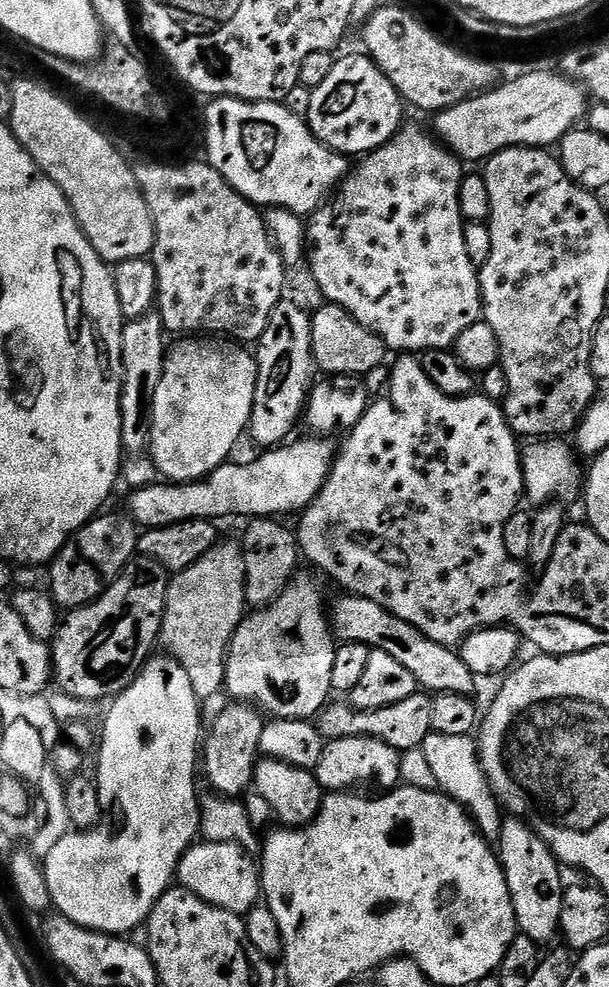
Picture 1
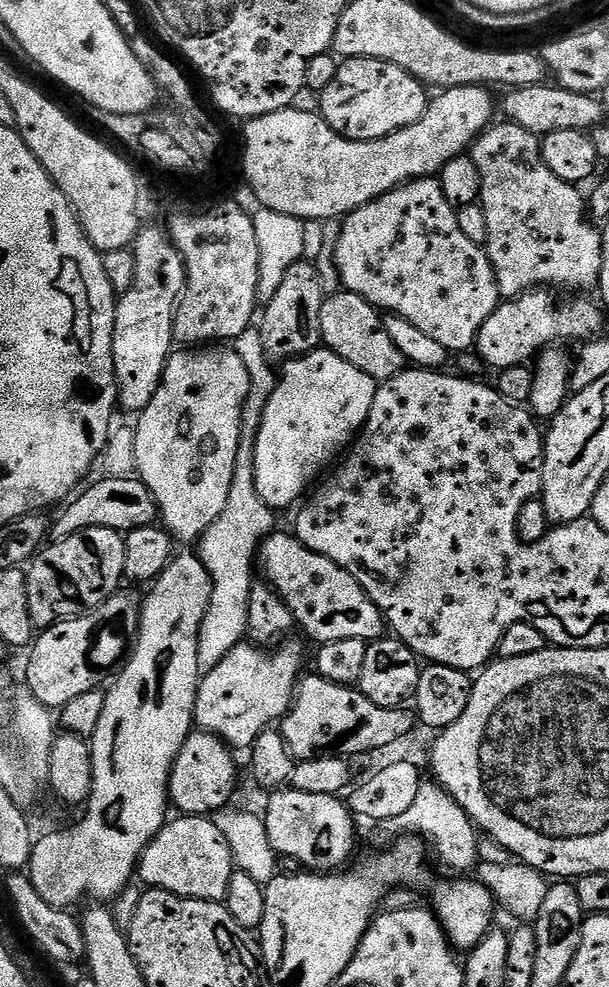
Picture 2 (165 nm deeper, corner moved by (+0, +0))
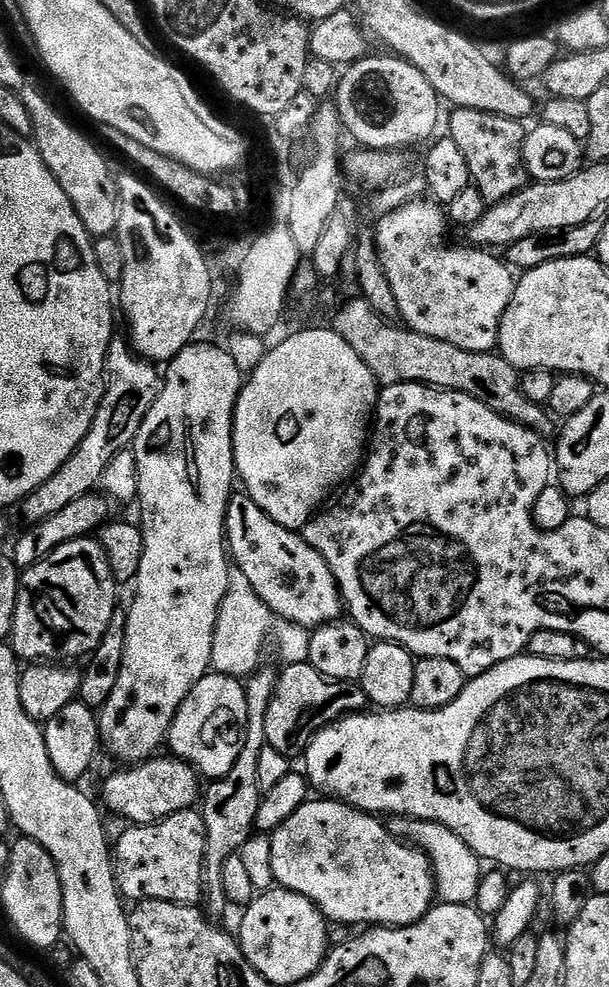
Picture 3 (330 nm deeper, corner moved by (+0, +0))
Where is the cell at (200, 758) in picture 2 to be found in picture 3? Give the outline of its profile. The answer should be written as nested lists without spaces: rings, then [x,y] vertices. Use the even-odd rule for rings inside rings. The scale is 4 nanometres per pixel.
[[[157,754],[147,760],[124,766],[121,772],[108,776],[104,780],[104,789],[99,799],[104,799],[103,807],[117,812],[122,819],[132,826],[158,824],[179,812],[187,812],[192,804],[201,799],[202,777],[185,760],[178,760],[171,754]]]

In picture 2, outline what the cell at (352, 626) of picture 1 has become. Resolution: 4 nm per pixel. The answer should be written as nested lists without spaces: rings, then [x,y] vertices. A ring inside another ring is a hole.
[[[279,532],[272,533],[271,536],[268,536],[267,539],[263,541],[260,545],[260,551],[258,553],[258,558],[260,561],[260,566],[263,566],[264,572],[266,574],[265,579],[267,583],[271,584],[275,591],[279,594],[281,599],[286,603],[287,608],[290,610],[292,614],[292,619],[295,622],[295,625],[300,629],[300,627],[304,630],[305,634],[312,640],[314,640],[316,644],[329,644],[330,642],[336,641],[346,641],[349,638],[358,638],[359,640],[365,642],[371,642],[373,640],[381,639],[386,632],[386,625],[384,622],[384,616],[378,610],[376,606],[373,604],[373,600],[369,598],[369,596],[362,590],[362,586],[357,580],[354,578],[352,574],[348,571],[342,569],[342,567],[338,567],[336,563],[331,562],[330,559],[326,558],[324,555],[320,555],[317,552],[310,551],[308,547],[301,543],[295,535],[291,533],[288,534],[279,534]]]

